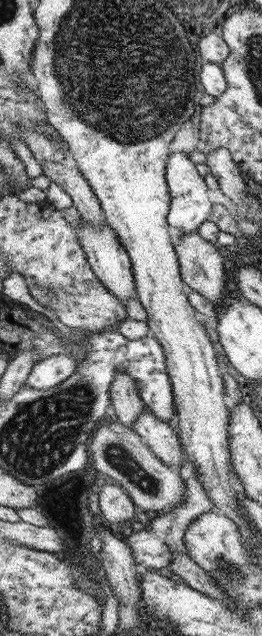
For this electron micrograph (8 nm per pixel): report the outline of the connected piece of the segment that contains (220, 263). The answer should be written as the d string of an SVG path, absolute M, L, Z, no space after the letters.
M198 232L178 237L180 273L188 288L201 293L214 305L222 305L226 299L226 275L223 256L214 244L202 238Z

